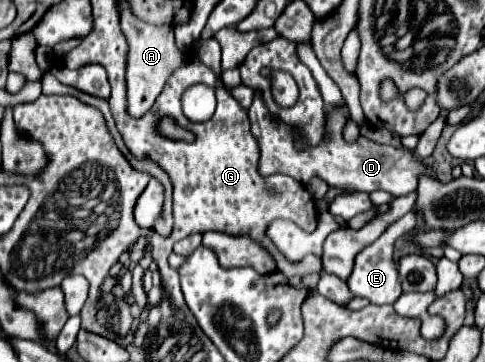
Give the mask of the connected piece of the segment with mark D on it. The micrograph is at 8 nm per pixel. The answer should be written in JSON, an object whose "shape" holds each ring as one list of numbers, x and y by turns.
{"shape":[[255,91,253,103,249,107,249,119,251,119,251,131,255,131,255,137,259,139,261,147,261,159,259,159,259,171,263,177,269,177,273,173,285,173,297,179,299,183,309,183,313,177,319,177,329,187,341,187,349,191,389,191,395,197,407,195,417,189,417,177,419,175,433,175,419,159,415,159,413,153,401,151,389,145,379,145,375,141,369,141,367,137,359,135,357,141,347,143,343,137,343,129,349,119,349,107,329,107,325,113,325,135,319,145,303,147,299,149,299,133,301,129,297,125,285,123,277,117,273,117,263,103,261,91]]}

